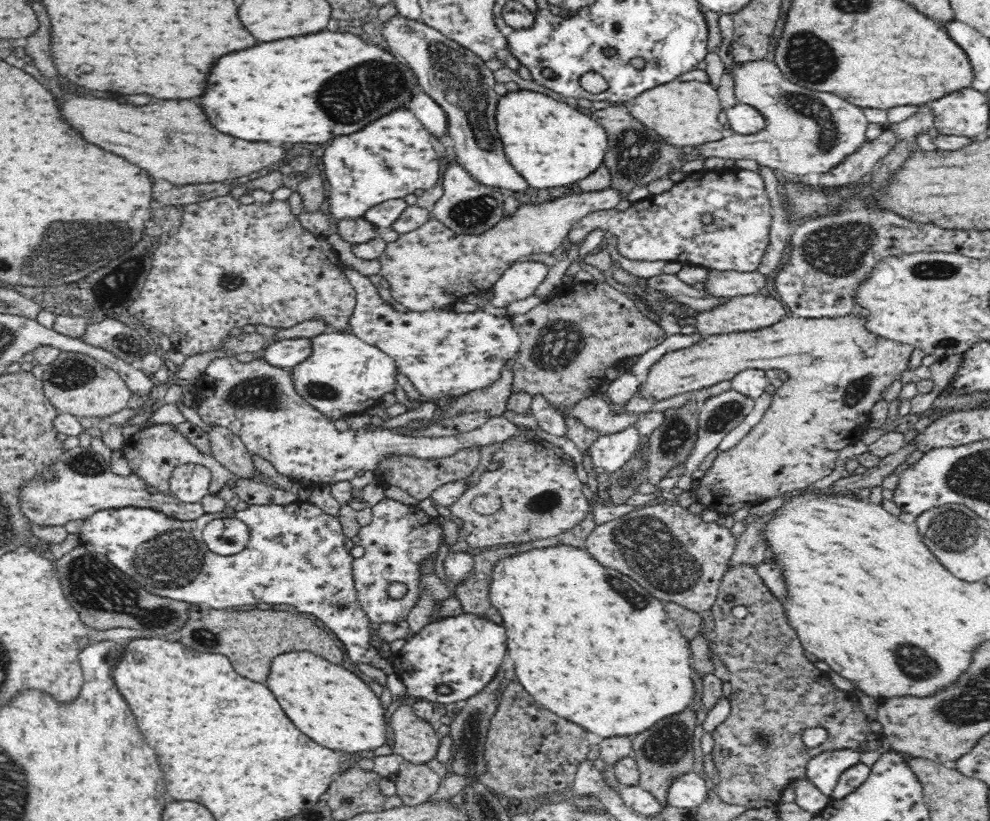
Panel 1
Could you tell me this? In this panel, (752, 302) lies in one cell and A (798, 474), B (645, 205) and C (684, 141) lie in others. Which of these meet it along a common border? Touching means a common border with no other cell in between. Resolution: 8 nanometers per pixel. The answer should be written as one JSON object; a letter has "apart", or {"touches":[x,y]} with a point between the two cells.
{"A":{"touches":[744,331]},"B":"apart","C":"apart"}

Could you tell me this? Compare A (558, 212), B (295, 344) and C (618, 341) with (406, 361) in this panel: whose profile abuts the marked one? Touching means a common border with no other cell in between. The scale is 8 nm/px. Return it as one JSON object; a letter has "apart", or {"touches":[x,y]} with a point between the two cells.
{"A":{"touches":[427,309]},"B":"apart","C":{"touches":[518,335]}}

